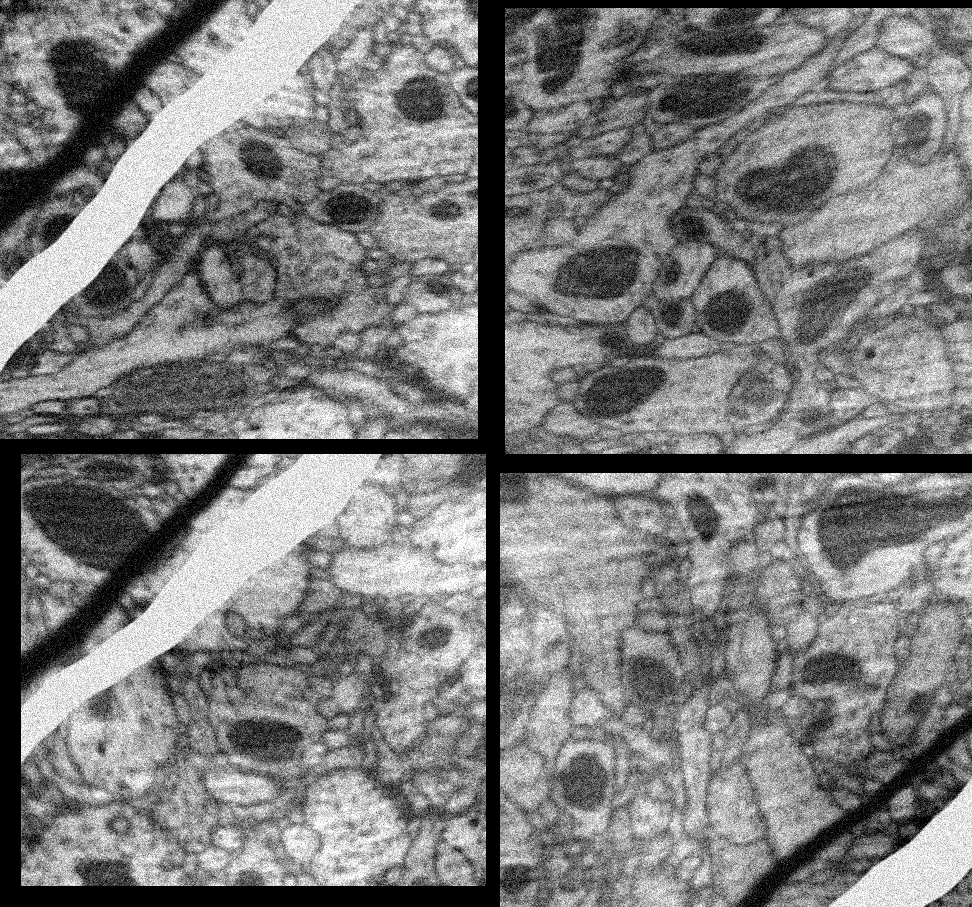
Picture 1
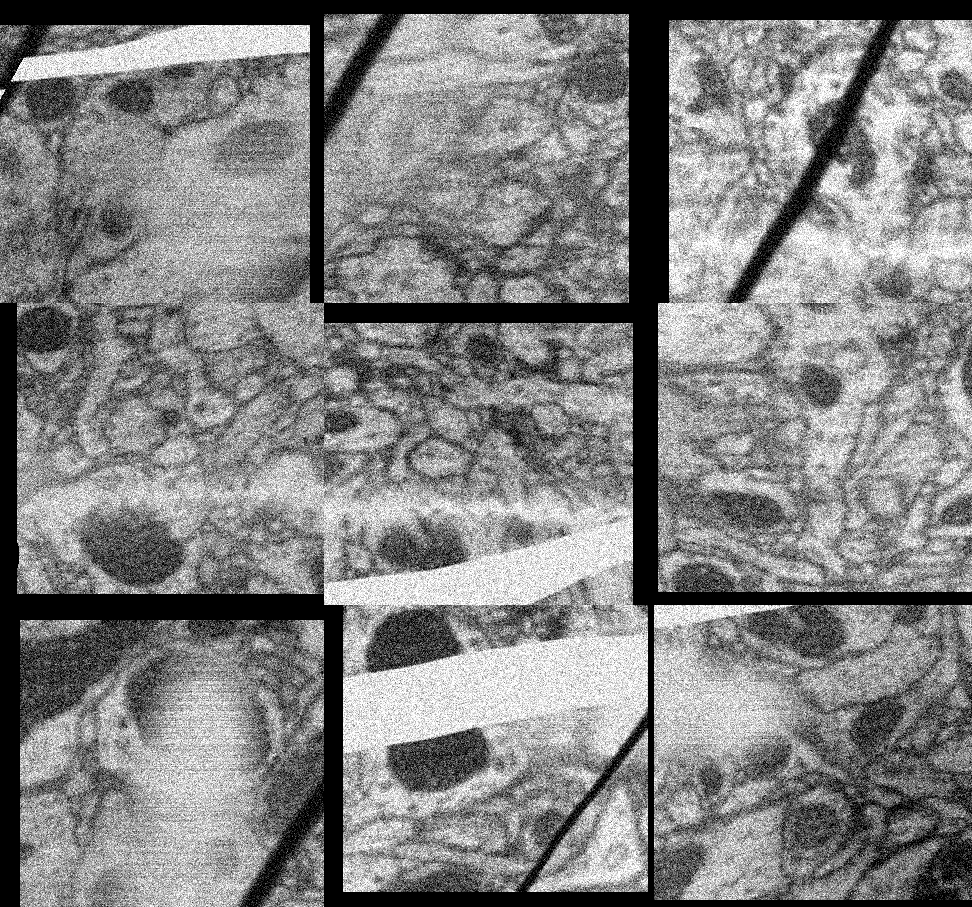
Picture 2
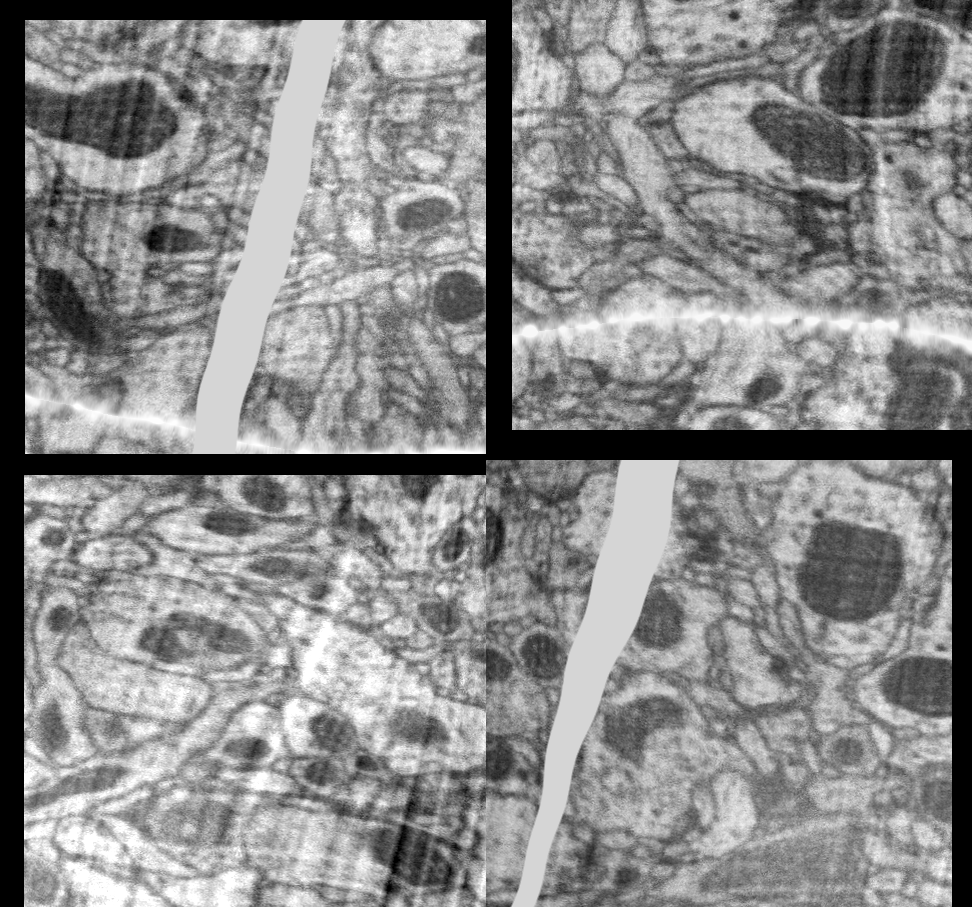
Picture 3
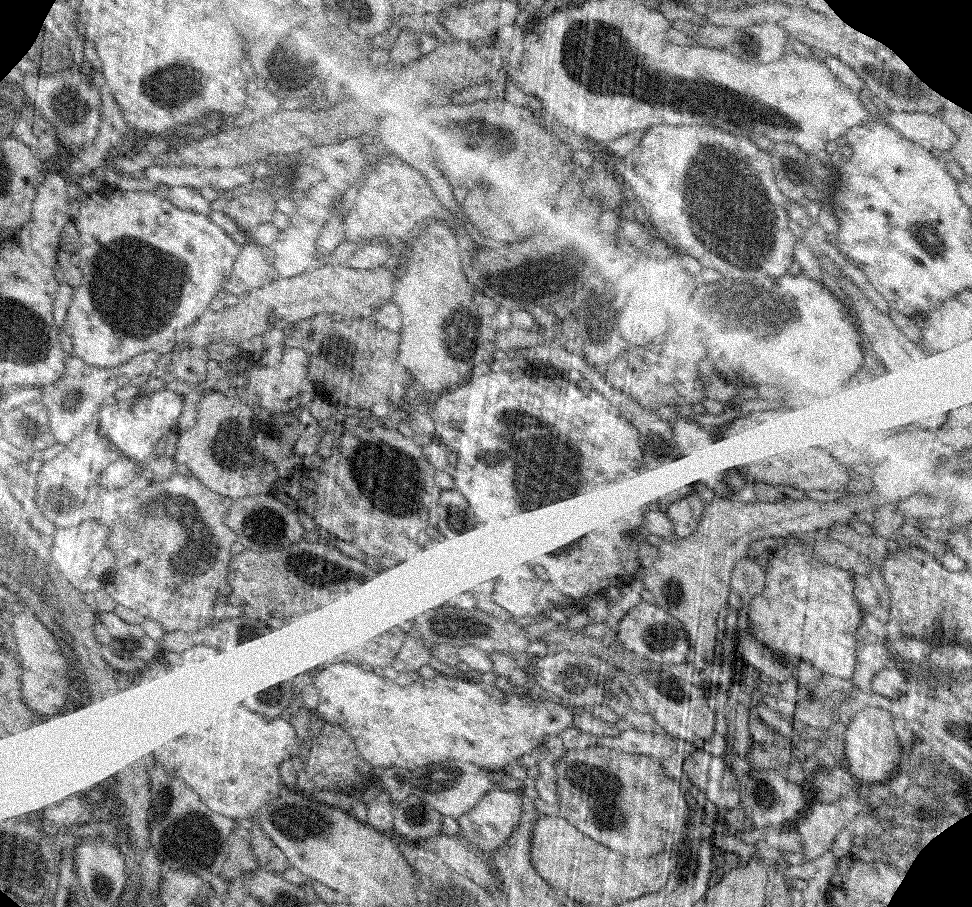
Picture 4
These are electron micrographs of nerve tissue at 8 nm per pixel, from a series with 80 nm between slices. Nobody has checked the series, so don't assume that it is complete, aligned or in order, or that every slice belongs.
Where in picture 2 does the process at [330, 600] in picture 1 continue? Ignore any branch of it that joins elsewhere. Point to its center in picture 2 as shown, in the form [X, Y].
[360, 105]

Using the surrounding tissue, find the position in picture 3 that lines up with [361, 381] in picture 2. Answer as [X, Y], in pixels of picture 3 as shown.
[675, 419]

